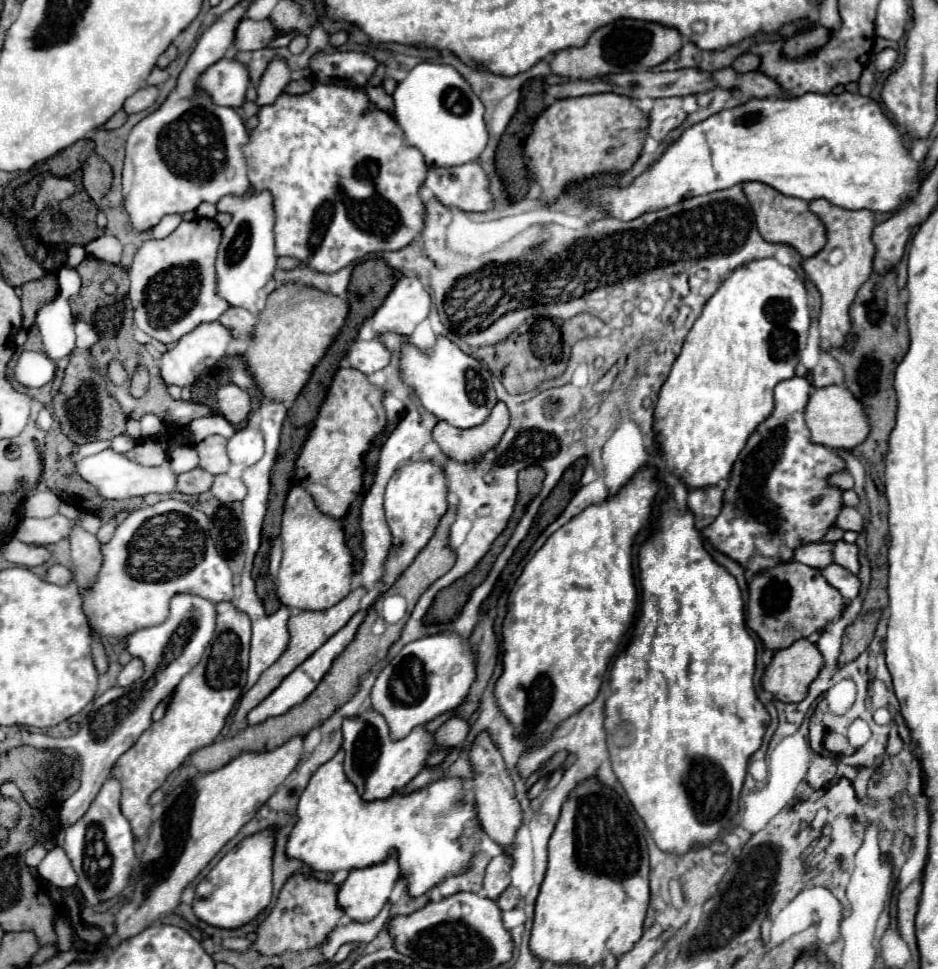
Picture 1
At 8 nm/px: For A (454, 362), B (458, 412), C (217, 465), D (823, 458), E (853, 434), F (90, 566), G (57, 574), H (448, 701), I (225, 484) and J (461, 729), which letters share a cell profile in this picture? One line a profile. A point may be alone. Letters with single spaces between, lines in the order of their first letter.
A B
C
D
E
F
G
H
I
J

